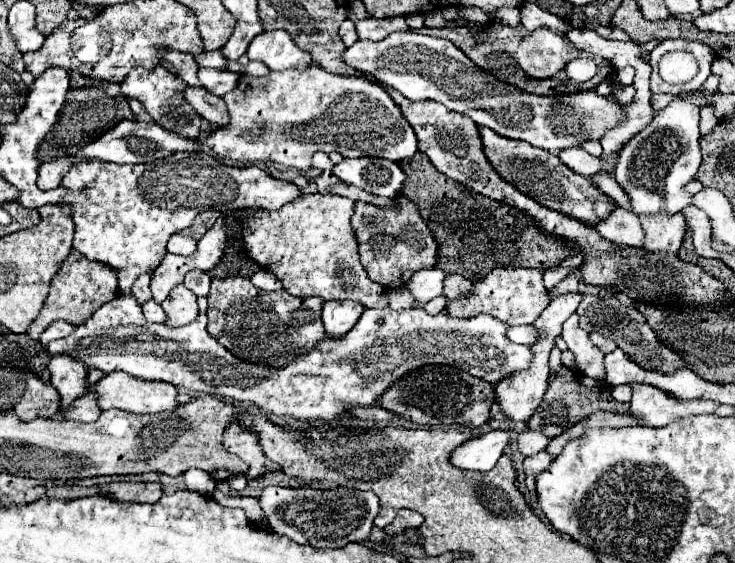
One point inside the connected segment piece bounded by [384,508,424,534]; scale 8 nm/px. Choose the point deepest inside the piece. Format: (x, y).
(405, 518)

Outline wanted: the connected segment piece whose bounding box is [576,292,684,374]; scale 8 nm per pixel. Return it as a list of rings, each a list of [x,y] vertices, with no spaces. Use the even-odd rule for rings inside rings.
[[[602,292],[598,296],[588,294],[580,302],[576,314],[580,318],[580,328],[584,328],[586,332],[598,332],[598,334],[614,340],[642,368],[664,372],[664,374],[672,374],[678,368],[684,368],[684,362],[680,362],[680,356],[660,344],[660,340],[656,338],[656,334],[652,332],[652,328],[644,320],[644,316],[638,310],[632,308],[630,300],[622,302],[616,296],[608,296],[608,294],[602,294]]]

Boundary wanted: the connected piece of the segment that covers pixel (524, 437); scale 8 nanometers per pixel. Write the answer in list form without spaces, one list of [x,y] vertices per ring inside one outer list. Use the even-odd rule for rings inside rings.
[[[526,430],[526,432],[518,434],[518,438],[516,438],[516,448],[518,448],[520,454],[532,456],[532,454],[544,450],[544,448],[548,446],[548,442],[550,442],[548,436],[536,434],[536,432],[532,432],[532,430]]]

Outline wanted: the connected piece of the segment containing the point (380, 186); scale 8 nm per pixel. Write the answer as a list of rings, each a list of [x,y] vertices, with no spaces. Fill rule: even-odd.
[[[344,158],[334,166],[334,174],[346,184],[390,198],[400,194],[406,178],[398,162],[384,158]]]

